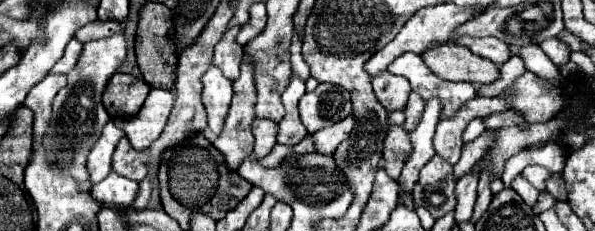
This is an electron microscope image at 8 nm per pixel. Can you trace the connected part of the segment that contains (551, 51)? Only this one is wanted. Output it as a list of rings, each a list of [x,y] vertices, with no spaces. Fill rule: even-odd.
[[[545,39],[543,43],[539,43],[539,47],[543,49],[543,53],[559,67],[559,65],[565,65],[569,61],[569,49],[565,43],[561,43],[559,39]]]

